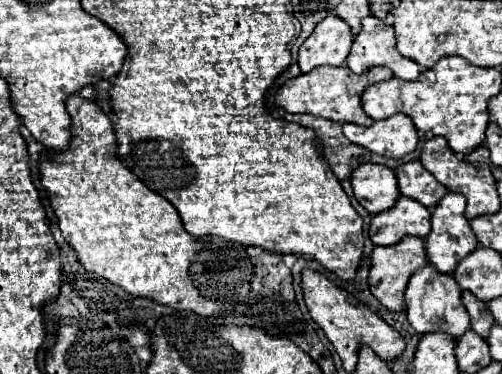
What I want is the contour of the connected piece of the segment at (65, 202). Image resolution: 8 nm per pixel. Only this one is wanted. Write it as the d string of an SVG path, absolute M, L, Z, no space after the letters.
M79 95L67 99L67 111L73 119L69 153L43 153L39 169L59 229L65 241L75 249L85 271L101 275L133 297L147 297L173 309L189 309L201 317L225 317L227 313L233 313L241 299L251 291L253 263L247 249L241 243L229 243L217 237L191 237L185 231L177 209L165 197L151 191L117 159L117 139L111 119L93 101L81 99Z

